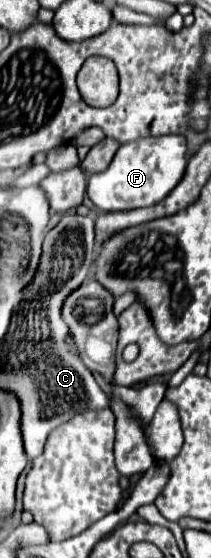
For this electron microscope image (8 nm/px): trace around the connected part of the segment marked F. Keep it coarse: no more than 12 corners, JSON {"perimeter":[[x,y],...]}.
{"perimeter":[[182,134],[120,145],[88,179],[102,211],[160,203],[186,169]]}

